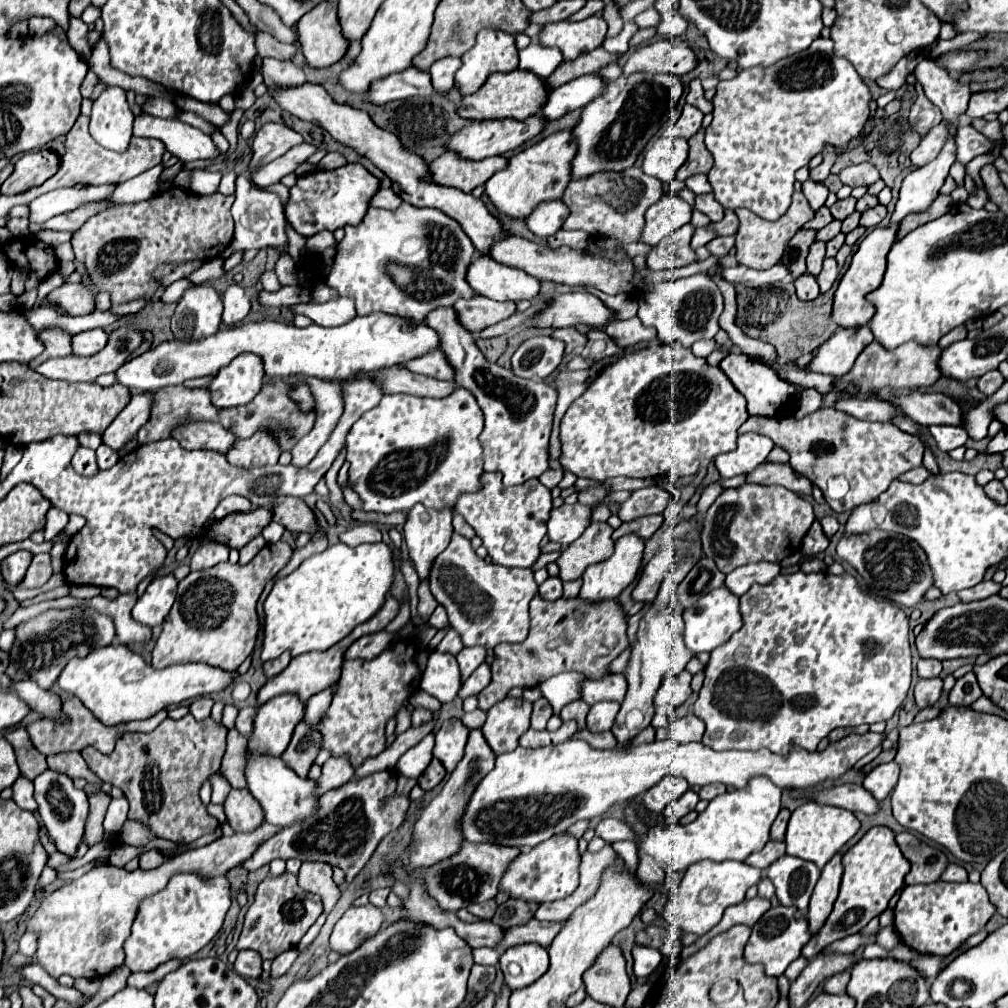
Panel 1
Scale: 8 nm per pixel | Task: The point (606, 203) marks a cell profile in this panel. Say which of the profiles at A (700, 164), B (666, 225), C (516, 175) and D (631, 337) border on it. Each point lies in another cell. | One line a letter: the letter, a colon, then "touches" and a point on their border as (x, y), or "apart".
A: apart
B: touches (645, 214)
C: touches (565, 188)
D: apart

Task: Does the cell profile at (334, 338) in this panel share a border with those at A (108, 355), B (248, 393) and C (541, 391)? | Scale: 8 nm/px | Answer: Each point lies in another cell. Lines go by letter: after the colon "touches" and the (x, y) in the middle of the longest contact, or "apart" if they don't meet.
A: touches (121, 364)
B: touches (240, 355)
C: touches (436, 331)

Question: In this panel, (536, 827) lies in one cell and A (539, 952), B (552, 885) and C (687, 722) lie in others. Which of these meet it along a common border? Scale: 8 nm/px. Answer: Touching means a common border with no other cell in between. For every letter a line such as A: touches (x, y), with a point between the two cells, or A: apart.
A: apart
B: touches (544, 840)
C: touches (684, 743)

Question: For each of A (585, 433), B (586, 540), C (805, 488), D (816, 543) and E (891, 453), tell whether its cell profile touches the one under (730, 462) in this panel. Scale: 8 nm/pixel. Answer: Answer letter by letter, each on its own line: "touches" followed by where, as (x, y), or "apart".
A: touches (729, 450)
B: apart
C: touches (756, 467)
D: apart
E: touches (760, 434)

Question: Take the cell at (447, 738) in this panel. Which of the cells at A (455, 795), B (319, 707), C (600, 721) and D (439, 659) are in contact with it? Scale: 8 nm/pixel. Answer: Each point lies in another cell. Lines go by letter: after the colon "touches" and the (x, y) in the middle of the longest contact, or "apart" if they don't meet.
A: touches (463, 752)
B: apart
C: apart
D: apart

